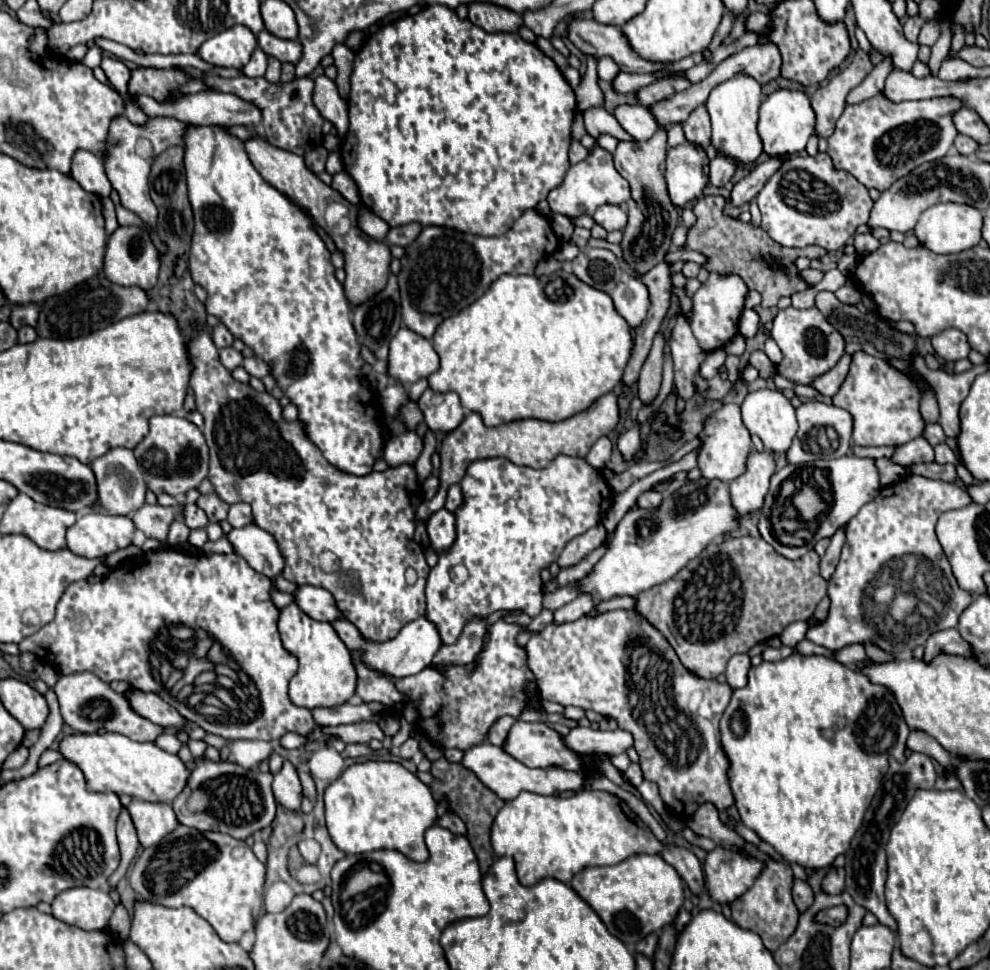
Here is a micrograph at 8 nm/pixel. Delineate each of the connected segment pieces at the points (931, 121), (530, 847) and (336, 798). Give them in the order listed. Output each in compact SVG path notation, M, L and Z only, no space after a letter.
M878 92L860 104L846 106L828 138L828 154L838 170L846 170L866 188L882 192L916 166L946 156L956 138L952 116L960 108L962 100L954 96L892 102Z
M578 790L568 798L562 796L542 796L534 792L520 792L514 800L504 802L492 824L492 848L496 856L512 856L516 860L518 880L524 886L534 886L544 878L556 878L560 882L570 882L586 866L610 866L626 860L632 854L660 854L662 844L652 834L652 830L634 814L624 802L608 792L584 792Z
M360 762L348 766L324 792L326 828L344 854L398 850L414 862L428 860L424 832L436 824L436 800L430 788L396 762Z

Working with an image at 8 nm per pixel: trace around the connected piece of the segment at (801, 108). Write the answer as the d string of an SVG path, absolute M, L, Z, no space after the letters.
M774 90L768 94L760 106L760 122L758 122L758 134L764 144L766 154L794 154L802 152L806 148L808 138L814 134L816 116L810 106L810 98L802 90Z

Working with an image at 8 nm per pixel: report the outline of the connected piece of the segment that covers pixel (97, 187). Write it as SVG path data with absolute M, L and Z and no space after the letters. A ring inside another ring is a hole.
M78 150L72 158L72 178L86 190L98 196L110 196L110 180L104 170L104 160L86 150Z

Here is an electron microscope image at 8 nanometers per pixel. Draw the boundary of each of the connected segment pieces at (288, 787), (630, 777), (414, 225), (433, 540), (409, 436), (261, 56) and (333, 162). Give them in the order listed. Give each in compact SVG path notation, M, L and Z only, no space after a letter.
M286 760L282 770L278 774L274 774L274 782L272 782L272 792L274 798L280 806L284 806L286 810L300 810L300 802L302 802L302 786L296 774L296 768Z
M630 764L630 768L624 772L624 778L632 784L632 786L640 786L642 784L642 768L640 764Z
M410 222L410 224L404 224L404 226L396 226L396 228L392 228L388 232L386 242L390 246L408 246L408 244L412 244L418 238L420 232L422 232L422 224L418 224L418 222Z
M438 510L428 518L428 536L430 544L436 552L446 552L456 540L456 528L454 528L454 514L448 510Z
M412 430L390 438L390 442L386 444L384 450L384 460L388 462L388 466L400 466L400 464L414 464L416 458L422 452L422 438Z
M256 48L254 54L252 54L252 58L250 58L250 62L242 68L242 72L244 72L246 76L250 76L250 78L264 76L264 72L266 72L266 62L268 62L268 56L266 56L260 48Z
M330 152L329 155L325 164L325 170L331 175L343 171L342 159L341 156L338 156L340 154L338 152Z

